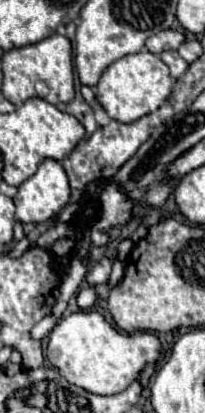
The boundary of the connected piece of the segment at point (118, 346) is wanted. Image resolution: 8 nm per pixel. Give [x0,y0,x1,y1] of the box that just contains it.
[47,311,161,395]

